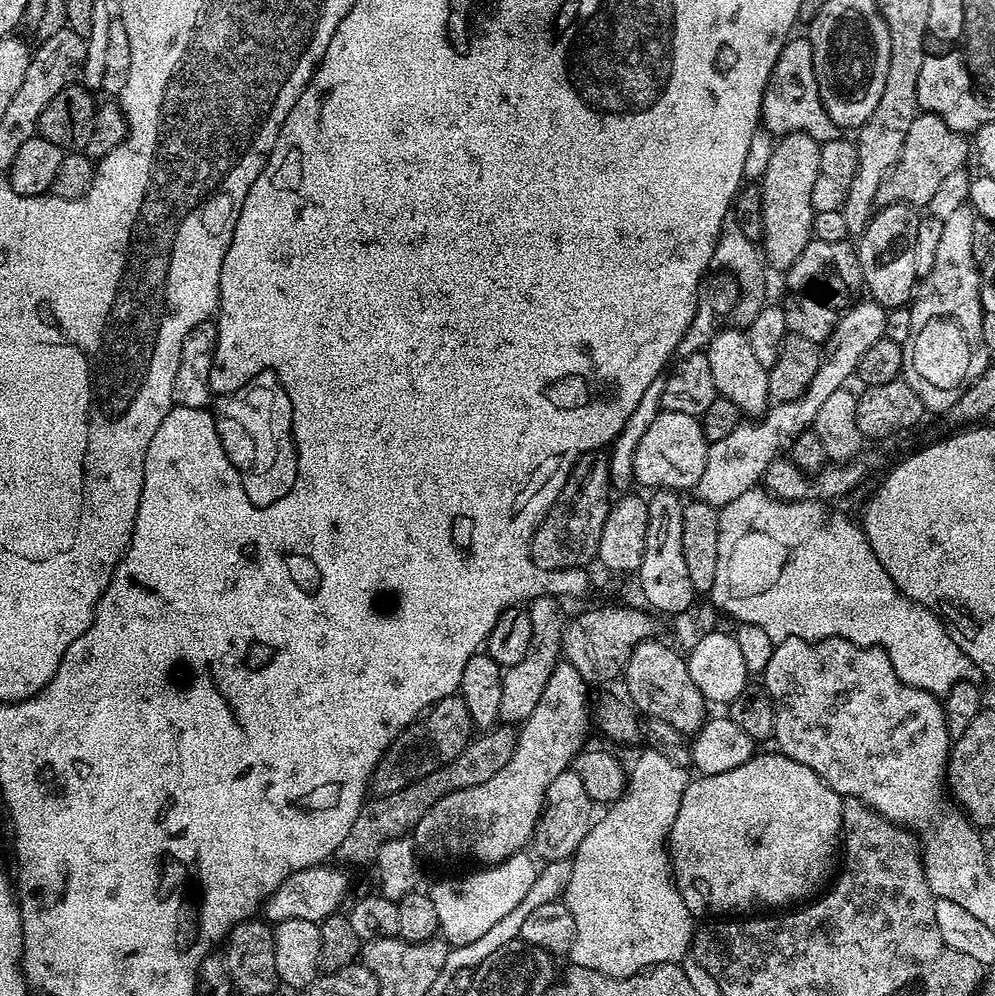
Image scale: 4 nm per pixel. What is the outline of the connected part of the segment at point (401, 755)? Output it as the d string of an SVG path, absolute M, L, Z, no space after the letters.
M458 694L442 698L428 709L423 718L417 718L410 727L404 729L399 738L384 751L384 757L372 772L371 791L379 797L406 790L406 786L426 778L426 774L434 774L434 770L458 758L458 754L462 754L473 736L474 725L464 705L464 699Z

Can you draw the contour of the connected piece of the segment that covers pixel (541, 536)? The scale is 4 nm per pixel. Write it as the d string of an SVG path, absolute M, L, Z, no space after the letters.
M593 450L584 453L572 469L566 486L558 494L552 509L532 535L532 560L544 570L566 570L584 568L596 560L598 542L602 538L602 526L610 507L610 470L608 456L603 451Z

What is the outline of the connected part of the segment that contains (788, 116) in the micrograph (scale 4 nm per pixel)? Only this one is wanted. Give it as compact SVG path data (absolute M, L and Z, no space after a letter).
M807 38L796 39L789 39L784 45L782 54L778 54L772 76L768 79L768 89L764 91L764 101L760 107L763 127L773 134L805 132L810 134L810 138L821 142L837 139L837 126L830 114L826 114L820 97L810 42Z

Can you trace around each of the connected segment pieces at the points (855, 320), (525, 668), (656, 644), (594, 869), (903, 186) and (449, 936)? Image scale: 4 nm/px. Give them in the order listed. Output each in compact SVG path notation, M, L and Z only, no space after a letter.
M871 298L861 299L847 309L836 324L836 335L834 337L836 356L830 357L829 360L827 357L821 363L818 374L814 374L810 386L802 396L799 396L794 402L772 404L763 416L753 419L751 422L742 422L731 434L726 434L726 438L718 438L709 443L706 470L702 470L702 478L698 478L696 483L695 499L704 500L719 510L725 508L730 502L734 502L734 498L739 498L740 495L749 492L751 488L757 487L763 481L765 470L781 454L787 453L791 449L792 443L798 438L798 434L809 431L815 425L818 409L826 403L826 398L830 398L830 394L834 394L834 390L845 387L849 383L848 379L853 379L856 376L856 367L862 358L862 354L866 354L866 350L870 350L870 346L874 346L874 342L885 339L884 331L886 330L887 317L885 308Z
M544 596L527 605L534 634L530 638L530 650L526 650L522 662L510 666L502 675L502 702L498 706L501 725L519 726L530 718L530 714L534 714L534 706L538 706L550 682L550 674L554 674L557 664L561 663L566 615L560 604L564 605L557 597Z
M660 638L644 640L630 654L622 673L622 681L624 680L625 686L628 687L626 696L645 717L662 719L683 734L696 734L706 721L706 714L704 714L706 701L698 686L694 686L694 678L690 678L687 659L671 643L668 644L663 644Z
M649 750L642 751L640 757L633 762L632 768L628 772L628 787L623 796L607 809L604 817L597 819L592 825L592 829L582 838L578 846L576 855L572 858L573 870L570 874L569 884L566 886L562 902L574 914L574 942L570 953L571 963L578 968L594 970L603 976L613 976L622 979L623 976L632 976L636 972L643 972L650 968L655 968L657 964L680 964L689 955L692 947L692 937L694 935L694 917L692 911L686 906L682 894L676 888L674 873L672 871L672 861L670 859L670 849L668 846L668 836L672 833L674 818L678 818L678 806L682 806L682 794L686 790L690 779L689 773L683 768L674 766L669 759L662 758L662 755Z
M921 111L910 122L910 134L906 134L906 142L902 146L900 161L896 163L891 174L878 186L876 204L906 203L913 206L927 206L939 186L954 171L963 169L970 160L970 144L965 133L956 132L942 117L933 112Z
M521 850L500 864L481 867L481 872L460 876L457 880L440 880L430 888L434 911L438 913L440 932L449 945L476 943L482 934L497 925L526 898L538 873L537 861L526 853Z

